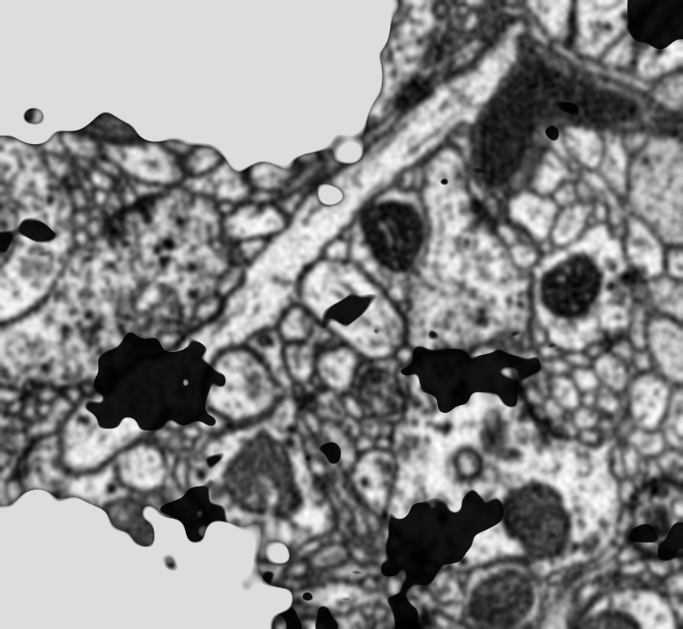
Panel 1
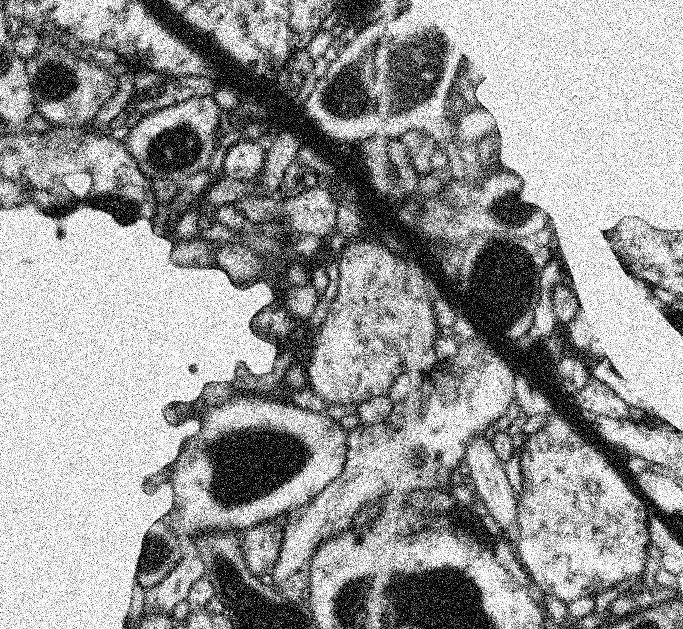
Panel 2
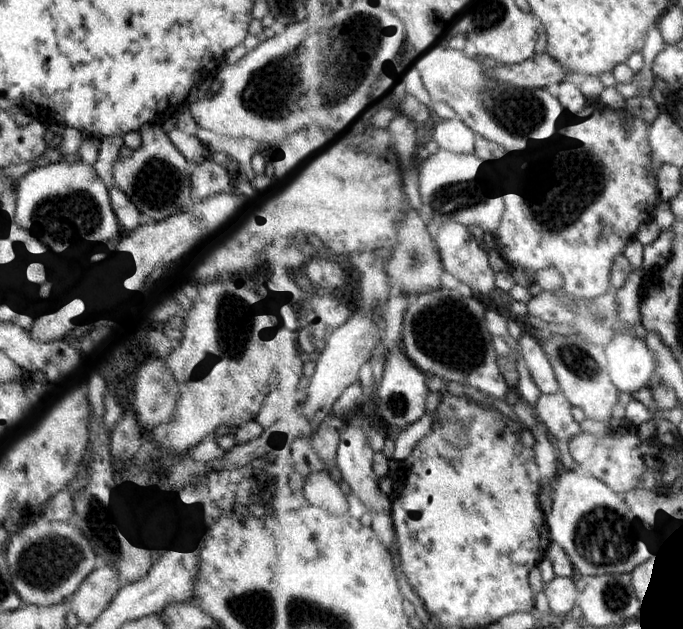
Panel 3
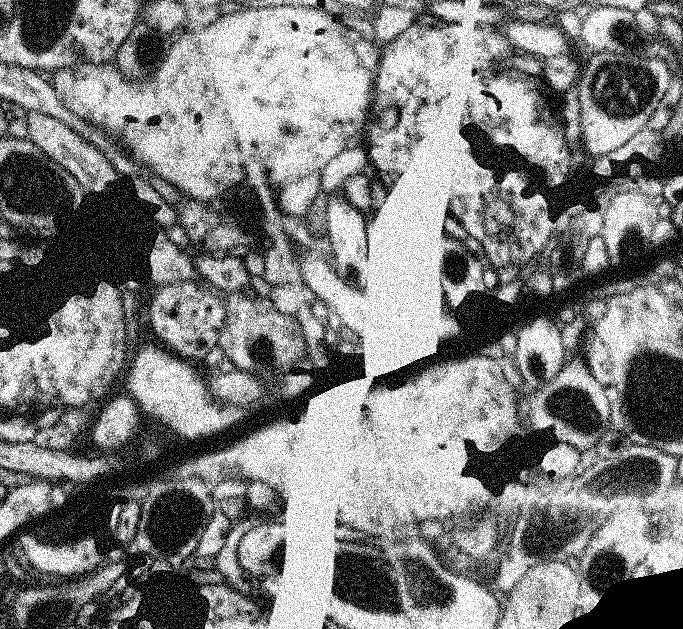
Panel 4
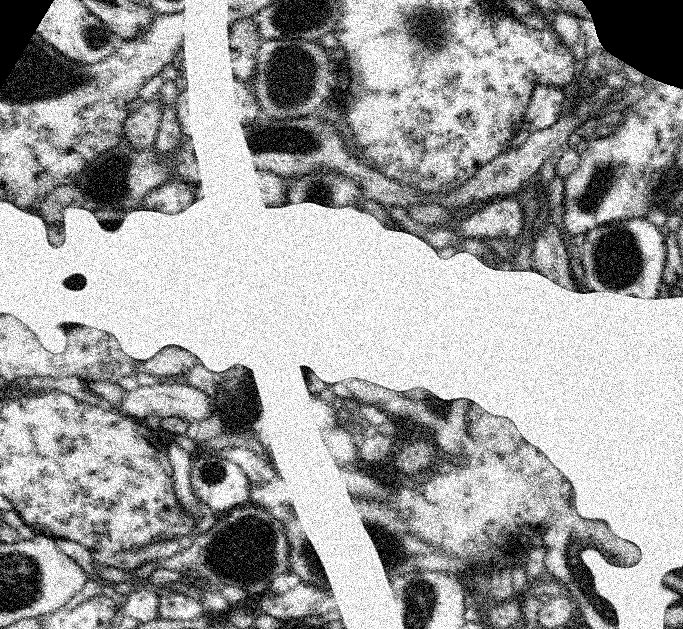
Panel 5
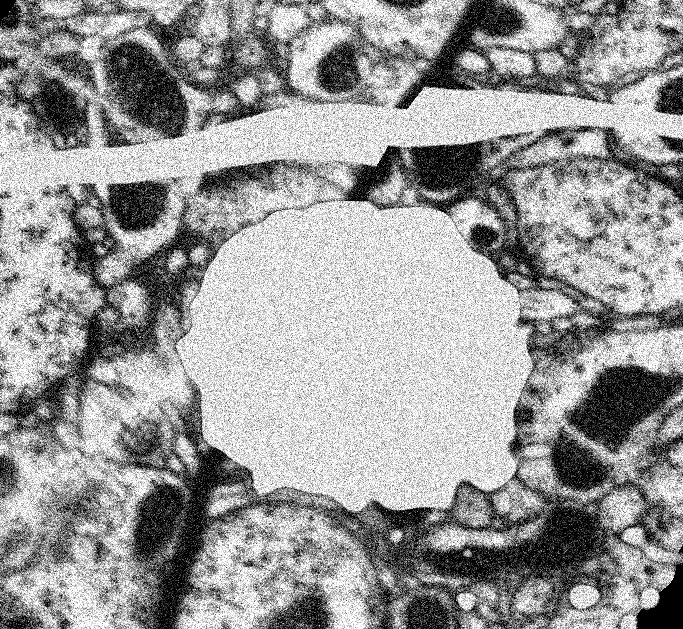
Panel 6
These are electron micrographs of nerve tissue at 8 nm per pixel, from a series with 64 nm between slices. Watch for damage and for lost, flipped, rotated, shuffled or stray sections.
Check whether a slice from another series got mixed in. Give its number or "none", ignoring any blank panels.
1

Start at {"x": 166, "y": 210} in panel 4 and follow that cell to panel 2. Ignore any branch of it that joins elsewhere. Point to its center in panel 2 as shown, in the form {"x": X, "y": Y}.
{"x": 262, "y": 544}

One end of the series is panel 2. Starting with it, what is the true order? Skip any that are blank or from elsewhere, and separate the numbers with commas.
2, 6, 5, 3, 4

